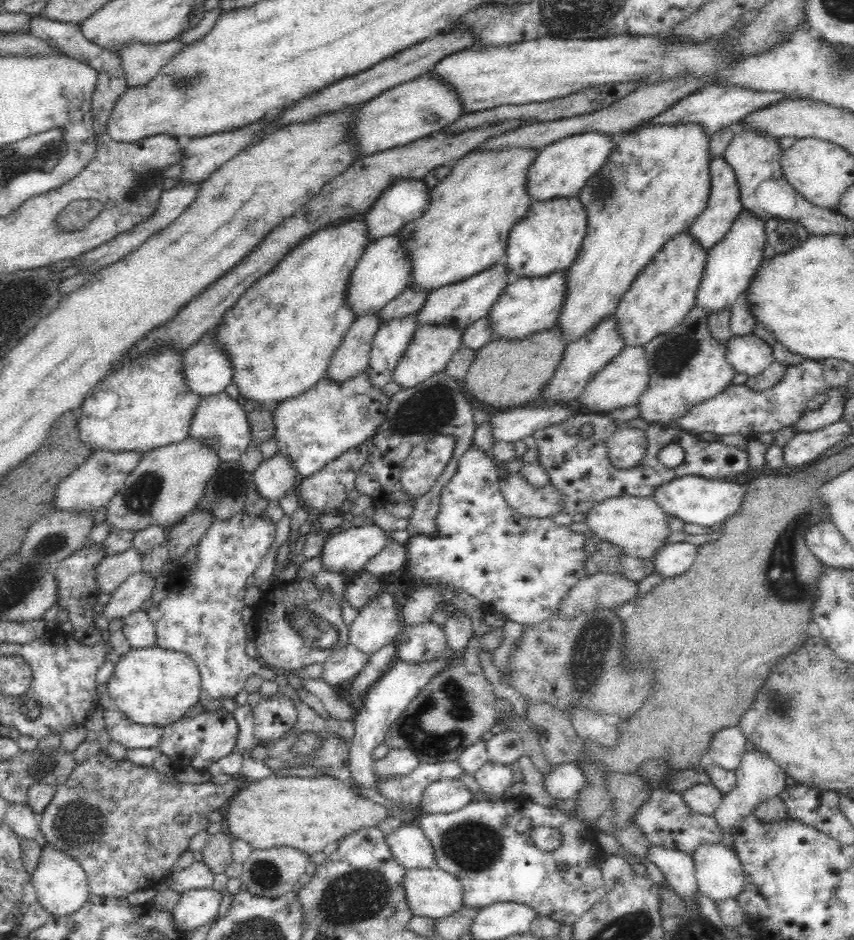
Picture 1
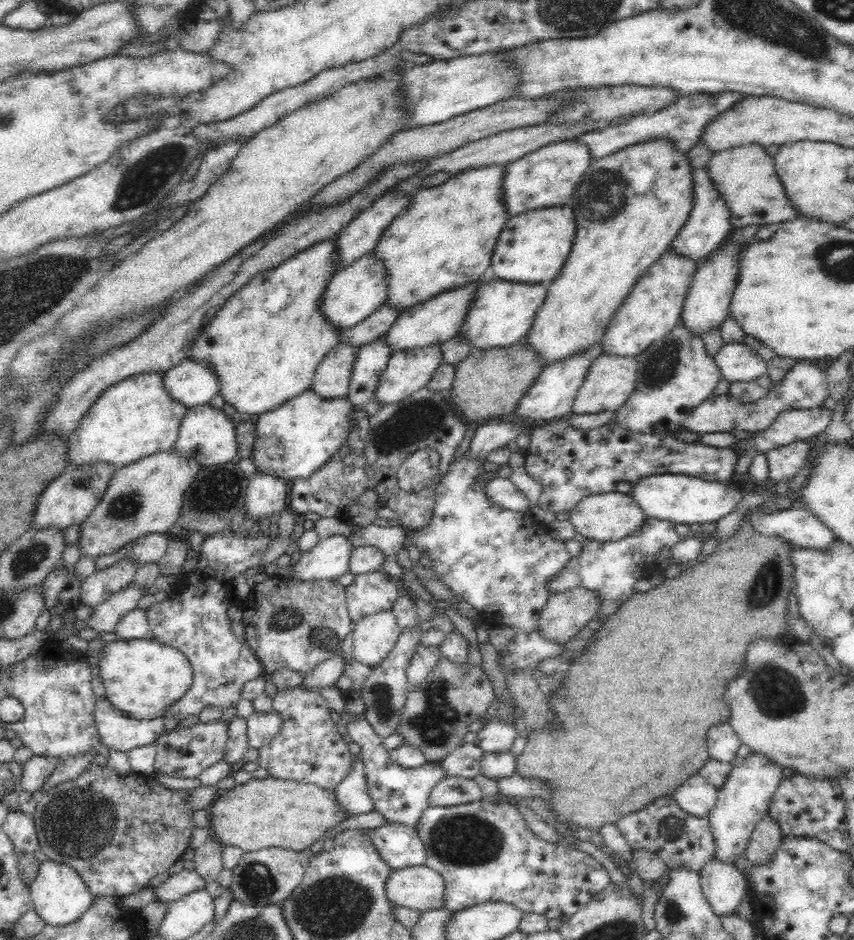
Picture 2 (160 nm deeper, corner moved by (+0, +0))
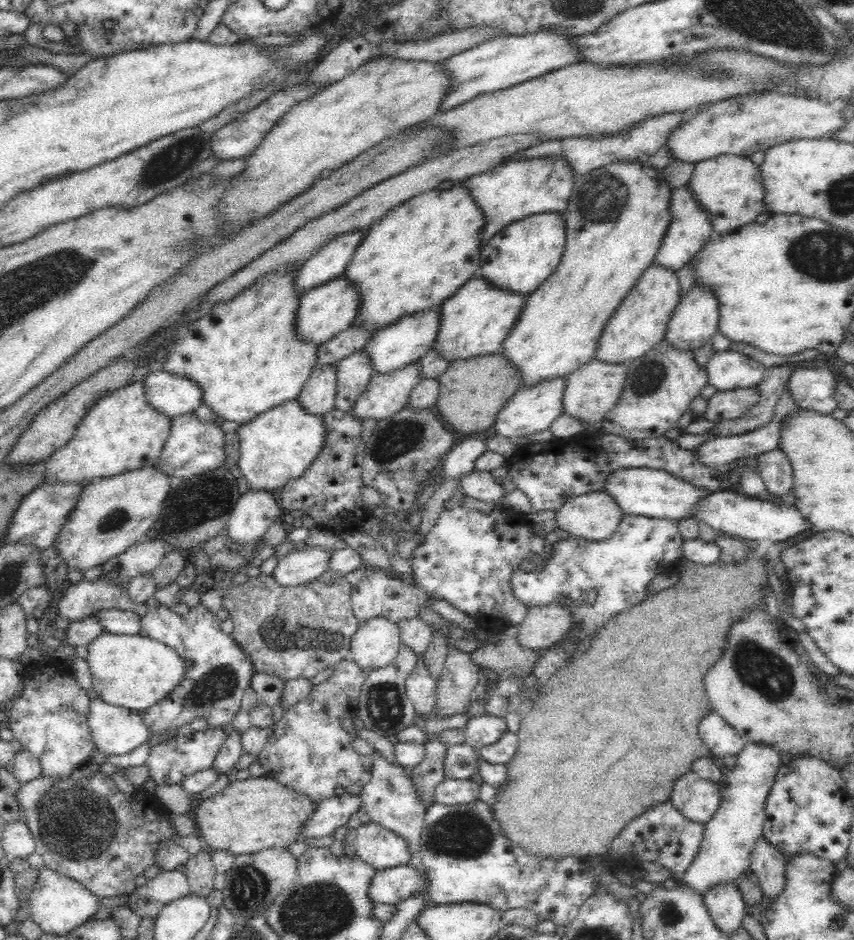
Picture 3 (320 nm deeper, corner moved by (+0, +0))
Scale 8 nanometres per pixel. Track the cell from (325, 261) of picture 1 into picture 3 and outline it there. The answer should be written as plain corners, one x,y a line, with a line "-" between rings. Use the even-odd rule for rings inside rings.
290,265
271,275
264,275
234,298
214,305
196,320
184,324
166,348
157,370
194,381
202,391
202,403
208,405
216,417
240,425
287,400
296,399
315,367
317,348
314,343
298,339
294,331
299,300
298,293
294,291
294,274
298,268
298,265

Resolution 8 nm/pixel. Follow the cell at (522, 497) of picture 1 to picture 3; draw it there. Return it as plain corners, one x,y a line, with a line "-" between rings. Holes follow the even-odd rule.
472,470
462,476
459,484
464,496
484,502
495,502
500,505
507,493
499,482
490,475
490,471

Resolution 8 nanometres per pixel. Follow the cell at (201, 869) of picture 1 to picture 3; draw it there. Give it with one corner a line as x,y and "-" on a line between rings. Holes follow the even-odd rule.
176,869
161,870
154,878
147,879
144,885
136,886
130,894
126,895
124,904
142,920
155,918
165,904
188,895
190,895
188,879
182,871

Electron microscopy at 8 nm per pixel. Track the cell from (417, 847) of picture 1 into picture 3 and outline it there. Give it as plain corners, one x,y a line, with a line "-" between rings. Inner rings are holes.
372,821
349,828
343,843
344,855
362,859
377,871
408,864
408,845
404,839

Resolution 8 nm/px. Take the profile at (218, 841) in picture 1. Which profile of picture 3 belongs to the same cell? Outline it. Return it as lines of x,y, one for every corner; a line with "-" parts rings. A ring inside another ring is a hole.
201,850
184,862
184,871
188,879
188,891
192,895
207,897
214,889
214,876
217,873
210,859
210,851

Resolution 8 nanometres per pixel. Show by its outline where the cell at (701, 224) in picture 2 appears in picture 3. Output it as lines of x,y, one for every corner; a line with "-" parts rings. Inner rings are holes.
686,185
672,190
670,200
668,200
668,214
668,230
664,232
664,238
652,265
676,271
688,263
688,260
691,260
692,256
704,247
704,244
707,244
714,232
708,213
702,207
698,207
696,199
690,195

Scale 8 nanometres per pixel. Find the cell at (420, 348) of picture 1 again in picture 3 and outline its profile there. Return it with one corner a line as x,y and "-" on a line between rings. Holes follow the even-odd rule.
419,361
407,364
406,367
399,368
385,375
372,375
368,386
364,388
364,392
356,398
356,402
352,404
352,408
348,410
348,413
350,413
354,419
360,419
362,422
368,419
375,419
377,421
390,418
406,406
406,400
408,400
412,388
420,381

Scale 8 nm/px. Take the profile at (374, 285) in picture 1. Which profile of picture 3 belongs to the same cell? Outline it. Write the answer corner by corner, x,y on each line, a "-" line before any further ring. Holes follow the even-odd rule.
344,276
336,277
300,294
294,318
294,331
302,341
314,343
316,346
324,344
334,338
336,333
350,327
358,308
360,308
360,293
356,291
356,287
352,287
352,283
348,283
348,279
344,279

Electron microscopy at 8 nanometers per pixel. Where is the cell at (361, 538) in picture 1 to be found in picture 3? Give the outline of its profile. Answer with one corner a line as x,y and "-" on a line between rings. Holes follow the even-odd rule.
306,545
302,550
293,549
277,560
272,572
273,581
284,587
307,584
329,570
330,552
322,547

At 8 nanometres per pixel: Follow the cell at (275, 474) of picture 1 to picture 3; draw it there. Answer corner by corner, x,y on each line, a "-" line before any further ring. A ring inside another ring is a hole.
248,490
236,503
234,511
231,513
226,530
228,536
236,545
242,547
248,546
251,542
255,542
260,546
264,533
268,531
273,523
280,521
282,507
278,502
275,492
253,492

